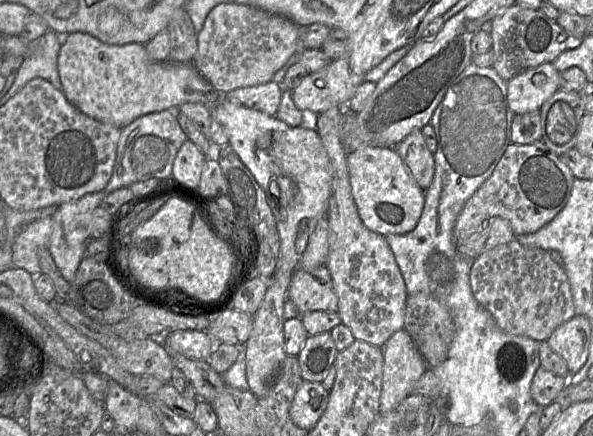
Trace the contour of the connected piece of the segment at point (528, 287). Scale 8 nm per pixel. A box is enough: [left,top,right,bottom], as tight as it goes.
[470,238,575,341]

